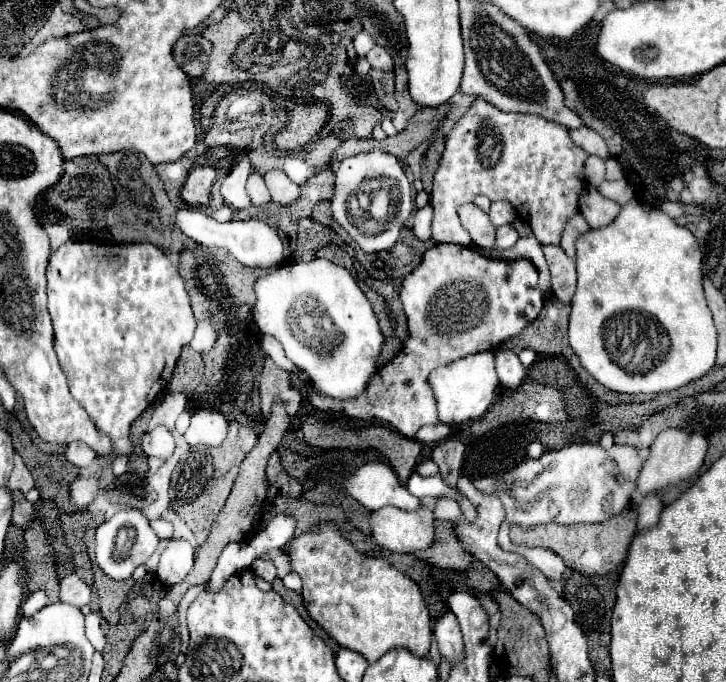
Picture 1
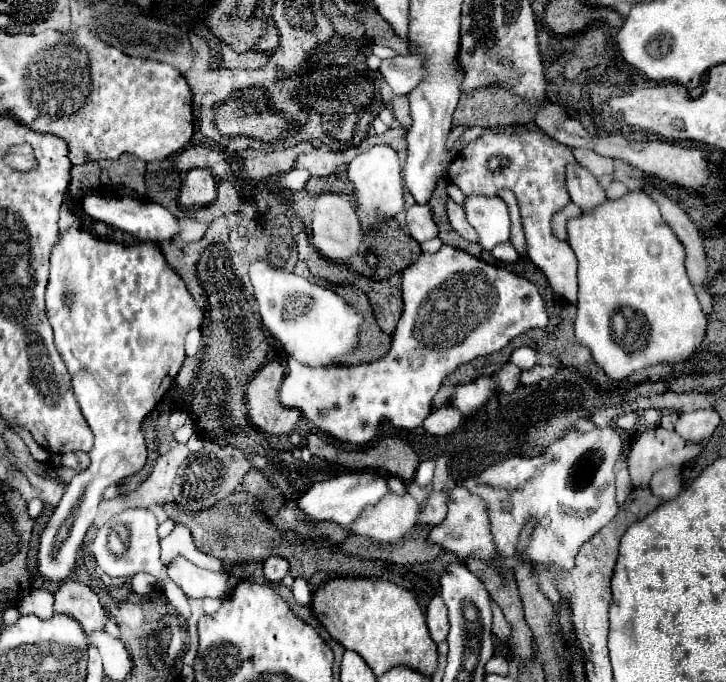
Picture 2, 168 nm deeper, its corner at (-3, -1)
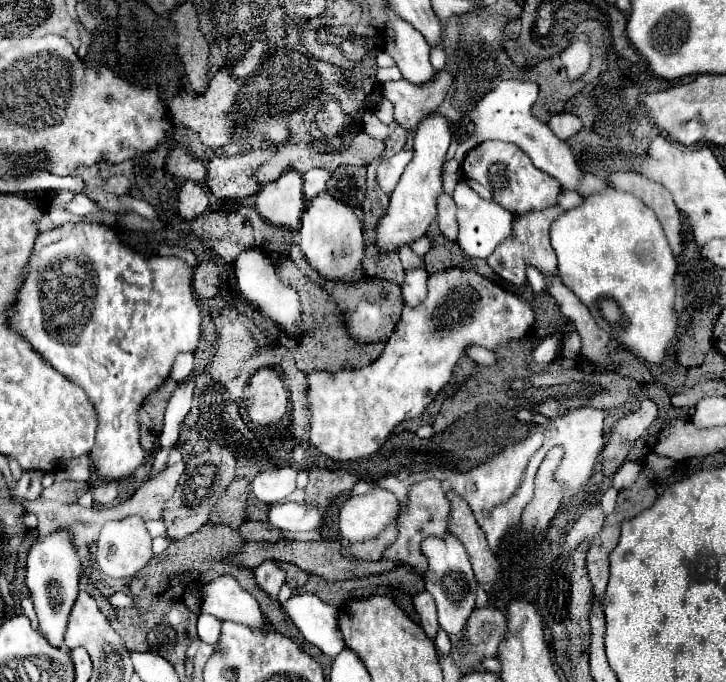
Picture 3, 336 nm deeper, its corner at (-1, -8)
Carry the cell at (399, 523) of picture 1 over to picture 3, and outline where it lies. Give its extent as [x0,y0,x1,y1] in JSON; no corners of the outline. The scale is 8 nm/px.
[338,488,400,542]

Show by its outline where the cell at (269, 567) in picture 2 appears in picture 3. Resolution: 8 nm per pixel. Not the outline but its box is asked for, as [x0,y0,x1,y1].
[256,560,286,600]

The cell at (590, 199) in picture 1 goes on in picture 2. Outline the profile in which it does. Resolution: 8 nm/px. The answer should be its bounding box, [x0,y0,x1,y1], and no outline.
[566,163,606,211]

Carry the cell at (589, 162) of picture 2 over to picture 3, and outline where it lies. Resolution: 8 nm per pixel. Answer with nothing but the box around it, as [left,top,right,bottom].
[608,172,684,258]

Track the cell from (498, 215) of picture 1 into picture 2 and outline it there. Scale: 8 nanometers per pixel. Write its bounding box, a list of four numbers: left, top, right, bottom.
[464,195,510,251]

